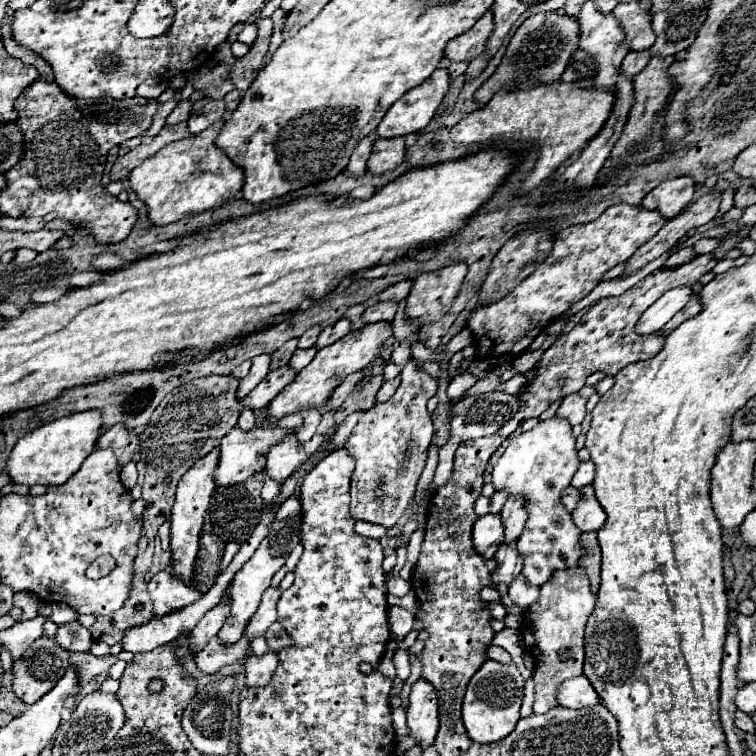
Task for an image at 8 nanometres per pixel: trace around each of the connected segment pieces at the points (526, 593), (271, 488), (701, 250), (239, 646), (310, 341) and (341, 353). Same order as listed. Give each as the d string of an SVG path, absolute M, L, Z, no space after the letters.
M518 576L508 586L508 596L522 612L526 612L534 604L534 600L538 600L538 588L530 588L528 584L522 584L522 576Z
M266 466L262 468L262 476L264 476L264 484L262 484L262 498L264 498L264 502L272 502L272 500L278 496L280 486L278 486L278 482L276 482L276 480L274 480L274 482L270 480Z
M700 238L694 244L694 252L696 254L710 254L710 252L714 252L716 246L718 246L718 240L714 240L714 238Z
M214 636L196 656L194 662L198 670L214 674L226 664L234 664L242 658L242 652L246 652L246 640L238 640L234 644L224 644L218 636Z
M312 326L312 328L308 328L302 336L300 336L300 342L298 342L298 346L300 348L308 348L308 346L314 346L316 344L316 338L318 338L318 334L320 334L320 326Z
M374 322L374 324L366 324L360 330L352 330L350 334L346 334L344 338L336 340L334 344L318 350L318 354L314 356L314 360L298 372L298 376L270 402L270 418L278 420L284 414L292 414L296 412L300 406L324 406L326 404L326 396L330 396L330 392L352 372L362 370L368 362L374 360L374 356L378 354L378 350L382 348L382 344L392 338L394 326L392 322Z

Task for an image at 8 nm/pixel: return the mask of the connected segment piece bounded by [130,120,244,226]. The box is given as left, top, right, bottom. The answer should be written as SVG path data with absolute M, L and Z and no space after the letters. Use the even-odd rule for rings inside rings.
M219 120L198 135L170 142L130 172L130 186L148 206L148 216L154 224L164 226L184 216L220 208L242 190L244 170L214 144L223 125L224 120Z

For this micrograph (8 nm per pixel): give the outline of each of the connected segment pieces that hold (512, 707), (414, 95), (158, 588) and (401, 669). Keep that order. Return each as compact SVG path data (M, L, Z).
M486 660L480 670L472 676L464 704L462 704L462 722L472 742L492 744L510 734L520 720L520 704L524 696L524 678L520 676L514 664L500 664L494 660Z
M436 70L420 86L396 100L376 128L378 138L394 138L418 132L428 126L444 94L448 92L448 70Z
M166 570L152 576L152 580L146 586L156 616L164 616L174 610L180 610L204 596L204 592L200 592L198 588L190 588L180 580L174 580Z
M398 648L392 660L394 660L394 666L396 666L398 678L400 678L402 682L406 682L406 678L410 676L410 662L408 662L408 656L406 656L406 652L404 652L402 648Z

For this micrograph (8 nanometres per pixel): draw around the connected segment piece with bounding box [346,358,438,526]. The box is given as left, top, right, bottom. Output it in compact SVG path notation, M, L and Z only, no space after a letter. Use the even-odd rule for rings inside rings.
M410 358L400 372L400 386L396 390L396 394L386 402L386 404L376 404L352 430L346 446L352 452L352 456L356 458L356 470L352 474L352 482L350 482L350 514L354 520L364 520L364 522L372 522L372 524L382 524L382 526L394 526L402 512L406 510L406 506L412 502L414 492L416 492L416 482L424 470L426 464L426 456L428 456L428 446L434 434L434 426L432 426L432 416L426 410L426 402L436 394L438 390L438 380L434 380L428 372L424 372L422 368L418 368L418 360ZM380 480L388 480L388 502L380 502L374 494L374 488Z

